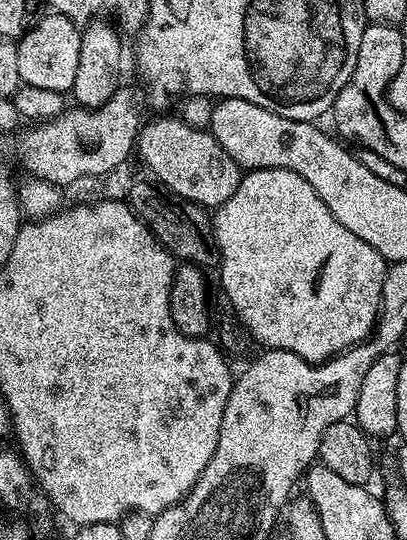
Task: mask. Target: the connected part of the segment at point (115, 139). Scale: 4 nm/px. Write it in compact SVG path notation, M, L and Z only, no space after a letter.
M121 85L115 90L113 97L105 101L105 105L94 109L71 105L57 117L28 126L31 128L19 139L19 159L28 171L28 176L44 179L60 189L67 189L70 183L75 183L78 179L87 179L90 175L107 175L110 171L117 170L136 150L140 126L139 99L133 88Z

